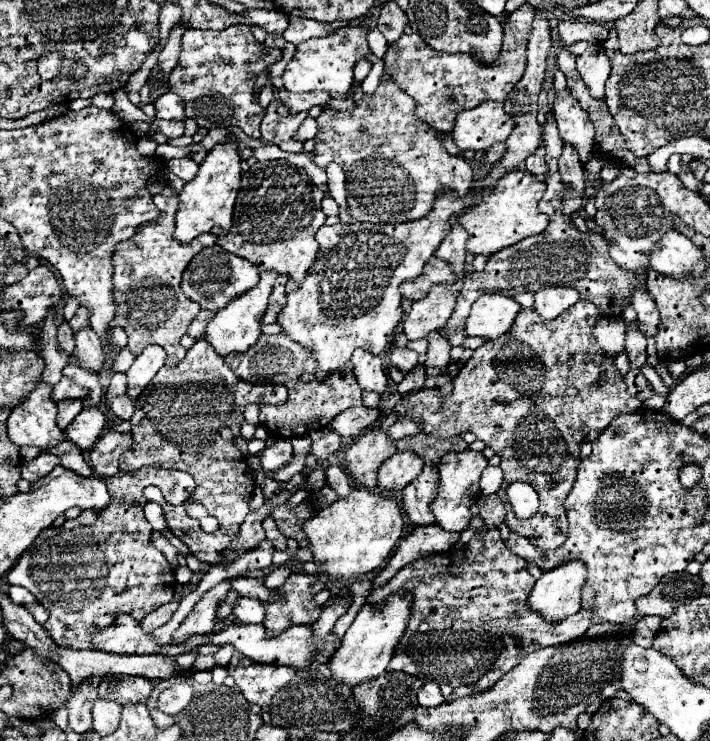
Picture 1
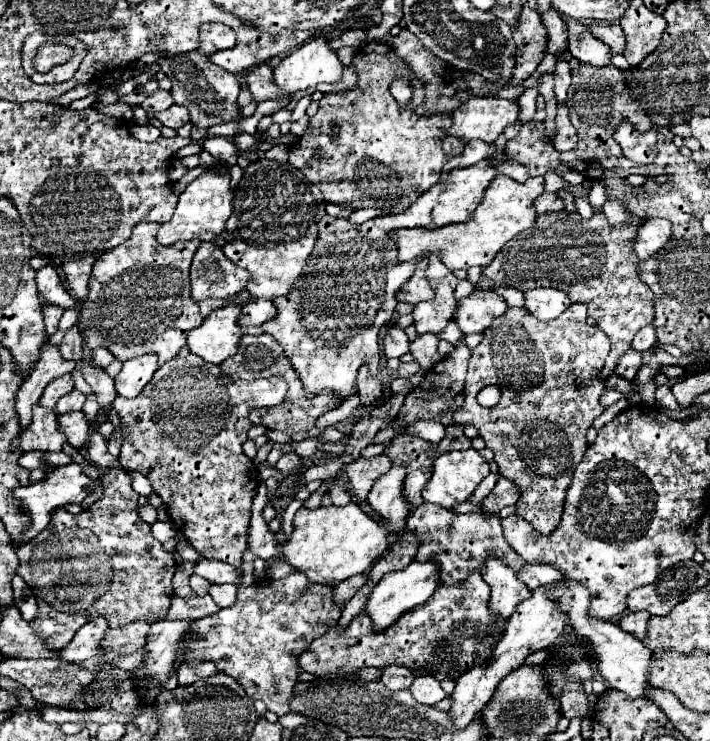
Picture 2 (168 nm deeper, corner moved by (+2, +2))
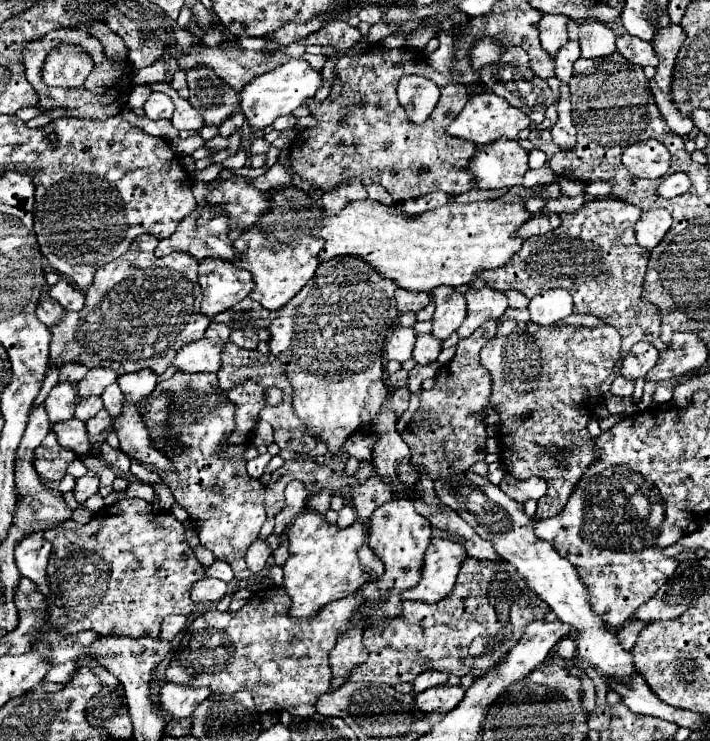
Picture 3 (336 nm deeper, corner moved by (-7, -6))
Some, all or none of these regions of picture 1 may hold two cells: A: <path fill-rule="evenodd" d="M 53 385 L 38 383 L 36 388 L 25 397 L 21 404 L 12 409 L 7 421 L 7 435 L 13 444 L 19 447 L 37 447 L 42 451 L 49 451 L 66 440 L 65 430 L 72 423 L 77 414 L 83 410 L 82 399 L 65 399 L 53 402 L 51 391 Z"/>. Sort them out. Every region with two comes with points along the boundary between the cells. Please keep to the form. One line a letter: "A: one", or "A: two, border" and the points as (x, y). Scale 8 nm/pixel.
A: two, border (57, 403), (55, 419), (57, 425), (64, 431)

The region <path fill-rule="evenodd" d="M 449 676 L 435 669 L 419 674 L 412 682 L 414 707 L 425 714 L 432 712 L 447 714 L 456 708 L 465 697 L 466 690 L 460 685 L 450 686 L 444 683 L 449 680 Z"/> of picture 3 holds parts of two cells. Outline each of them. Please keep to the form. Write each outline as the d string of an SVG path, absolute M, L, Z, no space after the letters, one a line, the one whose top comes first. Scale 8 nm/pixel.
M426 670L416 677L416 680L412 682L414 686L414 694L419 694L427 690L427 688L432 688L433 686L438 686L438 684L444 684L449 680L449 674L440 672L439 670Z
M438 684L419 694L414 694L414 707L425 714L432 712L447 714L459 705L459 702L465 697L465 692L465 688L460 685Z

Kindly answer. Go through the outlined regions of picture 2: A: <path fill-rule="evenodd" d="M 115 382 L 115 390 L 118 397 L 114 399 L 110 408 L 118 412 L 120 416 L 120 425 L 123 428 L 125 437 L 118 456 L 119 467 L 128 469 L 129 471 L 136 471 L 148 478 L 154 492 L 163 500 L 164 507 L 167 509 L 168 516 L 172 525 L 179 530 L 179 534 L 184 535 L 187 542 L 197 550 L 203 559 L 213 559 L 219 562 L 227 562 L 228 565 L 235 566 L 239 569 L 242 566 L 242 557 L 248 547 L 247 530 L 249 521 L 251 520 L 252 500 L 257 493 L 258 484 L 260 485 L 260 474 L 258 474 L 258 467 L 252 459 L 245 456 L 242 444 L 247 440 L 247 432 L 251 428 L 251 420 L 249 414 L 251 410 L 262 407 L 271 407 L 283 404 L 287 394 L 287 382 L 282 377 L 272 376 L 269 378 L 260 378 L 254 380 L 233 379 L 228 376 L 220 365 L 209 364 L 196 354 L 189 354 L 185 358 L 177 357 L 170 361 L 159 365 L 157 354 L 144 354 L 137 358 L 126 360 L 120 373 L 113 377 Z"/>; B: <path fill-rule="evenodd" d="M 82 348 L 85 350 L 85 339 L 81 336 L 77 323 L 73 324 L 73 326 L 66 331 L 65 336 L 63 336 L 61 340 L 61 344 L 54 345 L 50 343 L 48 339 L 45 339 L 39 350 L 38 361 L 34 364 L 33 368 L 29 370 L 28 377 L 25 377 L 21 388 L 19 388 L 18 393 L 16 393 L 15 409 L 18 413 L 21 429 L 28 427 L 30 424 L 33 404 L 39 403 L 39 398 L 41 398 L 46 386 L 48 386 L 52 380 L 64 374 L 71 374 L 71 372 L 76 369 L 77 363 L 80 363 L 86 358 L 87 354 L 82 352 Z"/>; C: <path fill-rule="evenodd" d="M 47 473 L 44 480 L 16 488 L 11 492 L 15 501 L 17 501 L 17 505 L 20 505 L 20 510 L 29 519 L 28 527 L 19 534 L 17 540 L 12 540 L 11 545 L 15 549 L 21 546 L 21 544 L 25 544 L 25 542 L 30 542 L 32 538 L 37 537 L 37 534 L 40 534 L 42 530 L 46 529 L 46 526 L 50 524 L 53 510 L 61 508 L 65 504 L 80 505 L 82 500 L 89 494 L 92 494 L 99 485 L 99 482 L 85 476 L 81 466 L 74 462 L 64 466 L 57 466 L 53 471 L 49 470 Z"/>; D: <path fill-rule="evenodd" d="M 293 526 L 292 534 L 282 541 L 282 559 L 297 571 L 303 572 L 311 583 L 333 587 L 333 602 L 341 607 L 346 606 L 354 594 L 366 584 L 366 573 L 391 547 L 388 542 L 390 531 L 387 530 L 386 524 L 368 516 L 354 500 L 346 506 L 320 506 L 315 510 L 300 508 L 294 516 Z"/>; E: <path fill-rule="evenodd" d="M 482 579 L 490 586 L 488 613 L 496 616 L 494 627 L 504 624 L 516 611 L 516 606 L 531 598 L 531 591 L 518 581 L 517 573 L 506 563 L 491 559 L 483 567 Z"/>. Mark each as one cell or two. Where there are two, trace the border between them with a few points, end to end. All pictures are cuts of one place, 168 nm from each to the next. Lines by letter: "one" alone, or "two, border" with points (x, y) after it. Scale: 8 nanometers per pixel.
A: two, border (159, 365), (141, 391), (134, 397), (118, 396)
B: two, border (59, 345), (59, 352), (64, 358), (77, 362)
C: one
D: two, border (365, 574), (351, 575), (339, 581), (333, 587)
E: one

